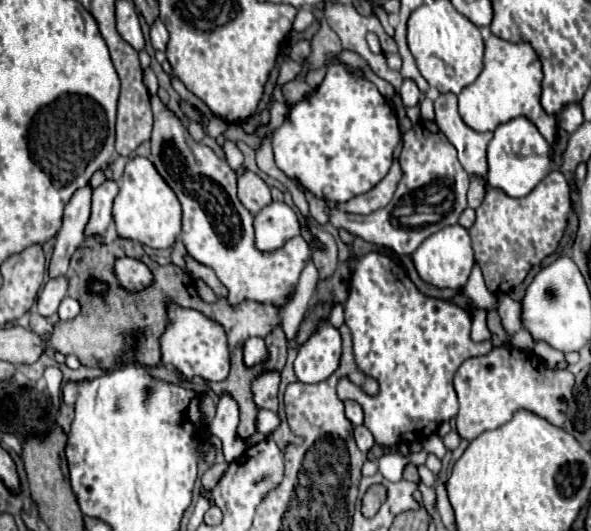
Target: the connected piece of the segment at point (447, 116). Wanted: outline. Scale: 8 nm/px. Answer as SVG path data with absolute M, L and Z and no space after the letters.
M441 94L435 100L435 122L447 140L457 148L461 166L473 176L487 174L487 144L493 132L475 132L471 130L457 112L457 96Z

